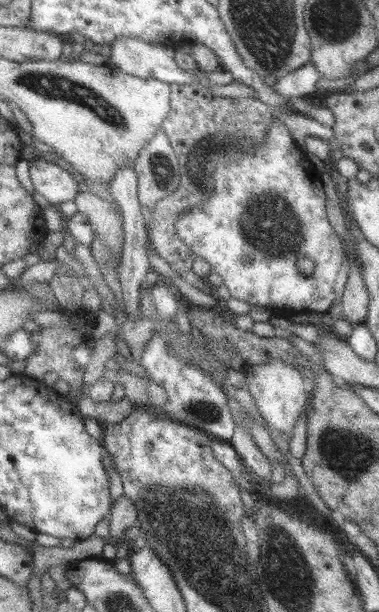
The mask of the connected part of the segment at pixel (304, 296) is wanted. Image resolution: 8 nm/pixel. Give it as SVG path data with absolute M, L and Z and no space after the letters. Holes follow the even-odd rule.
M273 120L273 124L265 136L265 142L260 147L254 147L252 151L248 151L248 156L242 158L242 162L232 162L226 159L218 161L216 171L213 174L213 191L207 193L207 200L203 200L198 206L187 210L177 218L175 227L177 235L192 249L192 252L204 258L211 266L212 271L216 271L222 277L226 284L232 299L246 301L251 306L264 306L273 310L277 314L278 311L289 311L294 314L302 312L313 312L315 314L326 314L332 308L335 302L341 301L344 290L348 282L348 273L350 272L350 262L346 256L345 249L342 247L343 242L338 237L336 230L328 221L326 215L326 195L324 194L324 185L322 184L321 173L316 170L312 164L309 155L302 151L298 144L293 140L293 136L280 120ZM309 256L315 262L313 273L302 275L298 273L296 263L298 258Z

